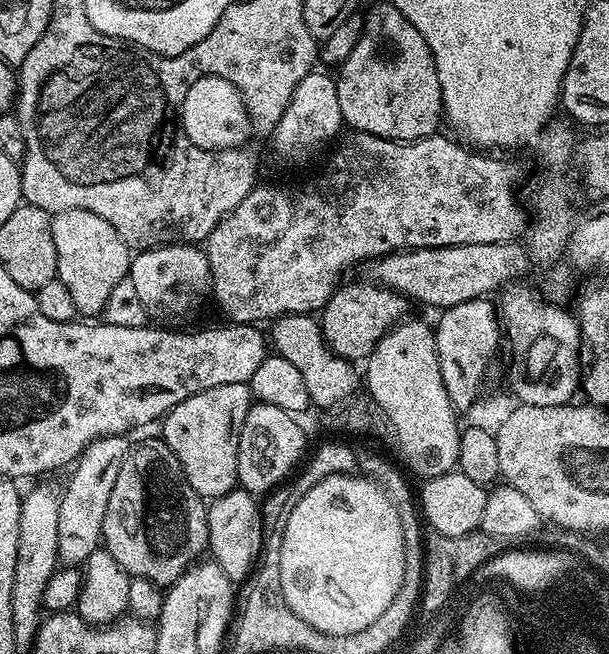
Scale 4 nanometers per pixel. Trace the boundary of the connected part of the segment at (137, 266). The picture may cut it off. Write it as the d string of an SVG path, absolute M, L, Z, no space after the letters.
M169 244L149 248L132 256L129 276L147 315L160 320L172 320L194 309L211 287L208 255L199 245Z

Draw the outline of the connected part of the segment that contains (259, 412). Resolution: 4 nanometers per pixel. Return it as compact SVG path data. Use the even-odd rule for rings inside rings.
M253 403L252 409L246 414L246 422L242 426L242 434L238 442L236 479L243 491L267 494L281 482L287 481L293 469L301 463L305 455L304 432L296 420L299 419L293 413L278 410L278 406Z

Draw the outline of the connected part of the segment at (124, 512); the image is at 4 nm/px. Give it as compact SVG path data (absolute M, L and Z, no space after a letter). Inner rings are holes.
M163 439L144 440L141 444L133 443L128 449L126 458L118 470L118 479L114 481L114 490L110 490L110 502L106 502L106 518L102 518L102 544L110 554L114 554L114 562L122 566L131 577L149 580L152 584L159 585L160 580L165 580L165 585L171 586L181 574L188 571L193 564L201 559L200 555L208 552L208 509L205 497L199 496L190 486L190 482L184 477L184 472L180 469L178 458L170 450L170 446L164 444Z

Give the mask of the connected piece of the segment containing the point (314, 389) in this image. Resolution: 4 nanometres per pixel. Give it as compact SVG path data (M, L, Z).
M312 314L302 316L282 316L271 325L270 344L275 355L286 358L302 374L306 381L306 391L310 394L313 405L320 410L340 404L351 396L357 395L362 380L356 377L357 365L350 360L335 356L320 332L317 317Z

